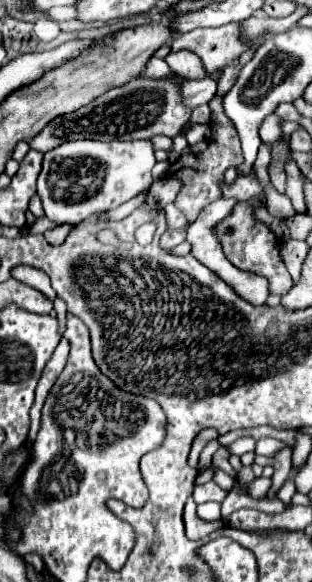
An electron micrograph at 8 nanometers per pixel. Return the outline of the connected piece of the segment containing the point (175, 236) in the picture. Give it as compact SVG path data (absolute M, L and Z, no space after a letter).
M178 228L178 230L170 230L166 232L162 238L160 238L160 246L164 250L172 250L174 246L178 246L180 242L186 240L186 230L184 228Z

